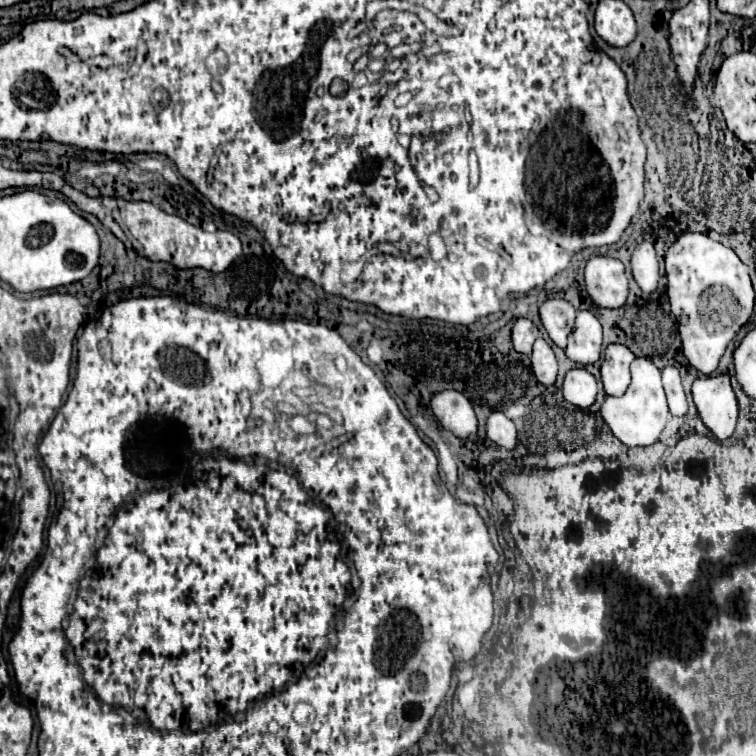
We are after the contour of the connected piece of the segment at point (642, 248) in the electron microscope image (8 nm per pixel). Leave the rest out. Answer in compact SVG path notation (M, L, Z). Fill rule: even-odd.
M642 242L636 246L632 254L632 274L644 292L650 294L658 288L660 272L658 272L658 258L652 242Z

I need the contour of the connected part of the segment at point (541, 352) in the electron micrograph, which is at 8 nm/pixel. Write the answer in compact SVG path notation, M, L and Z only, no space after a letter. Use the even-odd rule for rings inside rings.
M538 338L532 352L532 370L544 386L552 386L558 376L558 362L550 348L550 344L544 338Z

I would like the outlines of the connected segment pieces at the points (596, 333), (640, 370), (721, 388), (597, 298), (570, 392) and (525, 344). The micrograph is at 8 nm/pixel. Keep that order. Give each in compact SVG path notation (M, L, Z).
M580 310L568 338L566 356L576 364L594 364L602 356L602 326L590 310Z
M644 356L636 358L630 368L632 368L632 382L630 382L626 394L618 396L618 398L608 396L606 402L602 404L600 414L622 444L650 446L658 440L660 432L664 430L666 422L670 420L668 402L666 402L666 394L662 388L662 376L660 376L660 370L654 366L654 362Z
M720 374L720 376L702 376L702 378L694 380L692 398L694 398L694 404L698 408L702 422L706 424L706 428L710 428L718 440L730 438L736 428L736 422L738 422L738 398L730 384L730 376Z
M592 256L586 264L586 290L596 306L620 308L628 298L628 278L624 264L608 256Z
M572 368L564 378L564 398L578 406L590 408L596 402L598 382L586 368Z
M528 318L516 320L516 324L512 328L512 344L514 344L516 352L530 354L536 338L538 338L538 326L532 320L528 320Z

